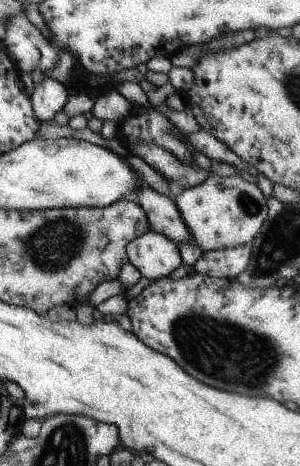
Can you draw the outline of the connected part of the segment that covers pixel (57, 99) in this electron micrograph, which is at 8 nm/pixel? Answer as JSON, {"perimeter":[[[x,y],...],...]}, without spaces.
{"perimeter":[[[42,79],[34,85],[33,93],[28,97],[32,113],[37,122],[51,122],[57,112],[61,112],[67,101],[64,85],[51,79]]]}

